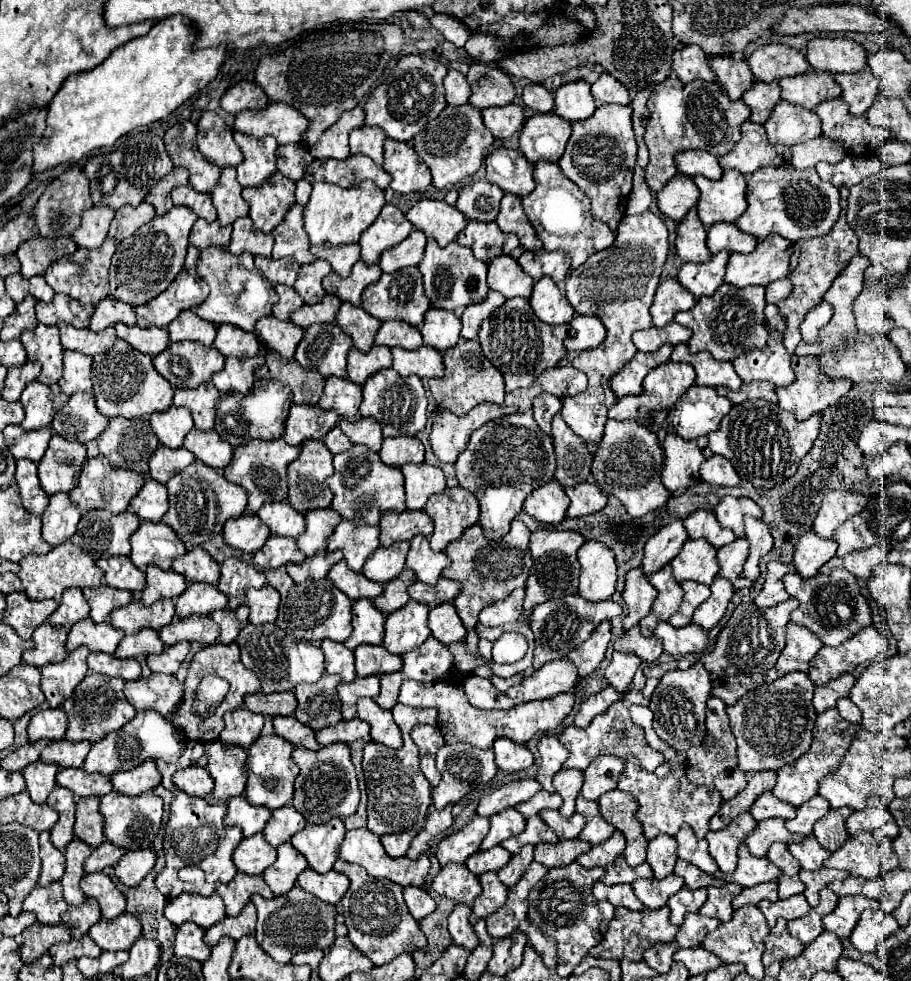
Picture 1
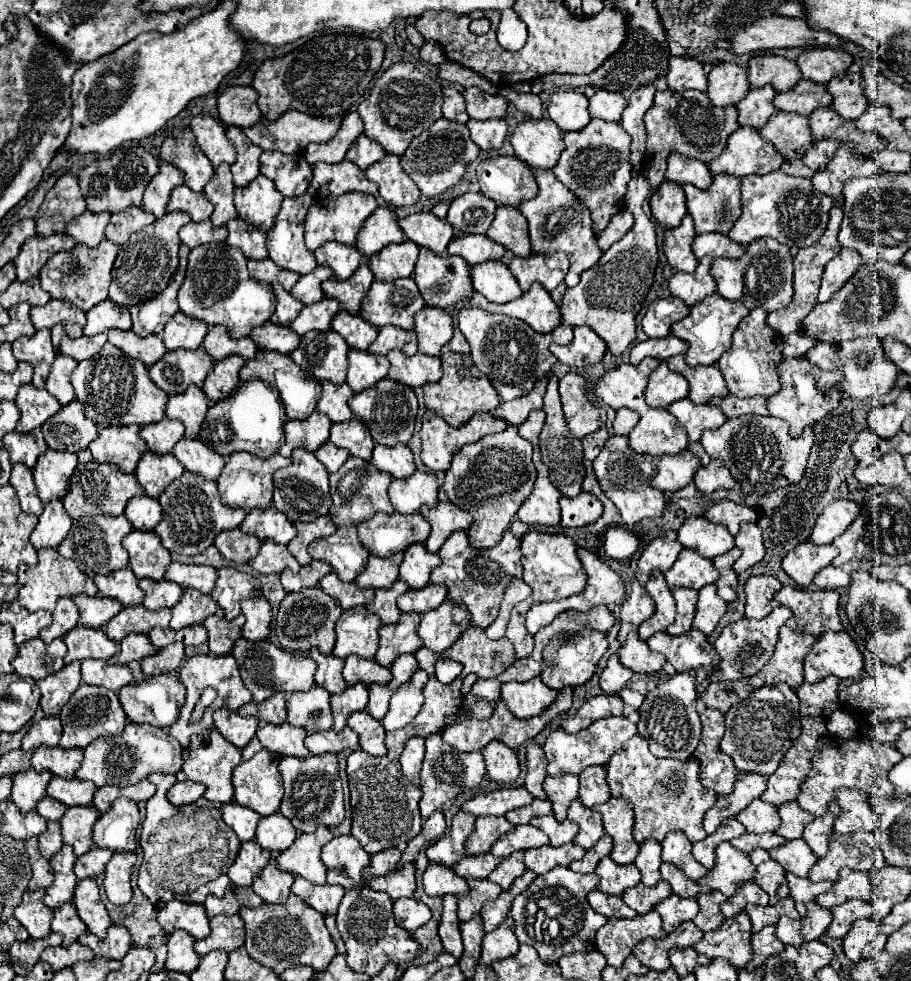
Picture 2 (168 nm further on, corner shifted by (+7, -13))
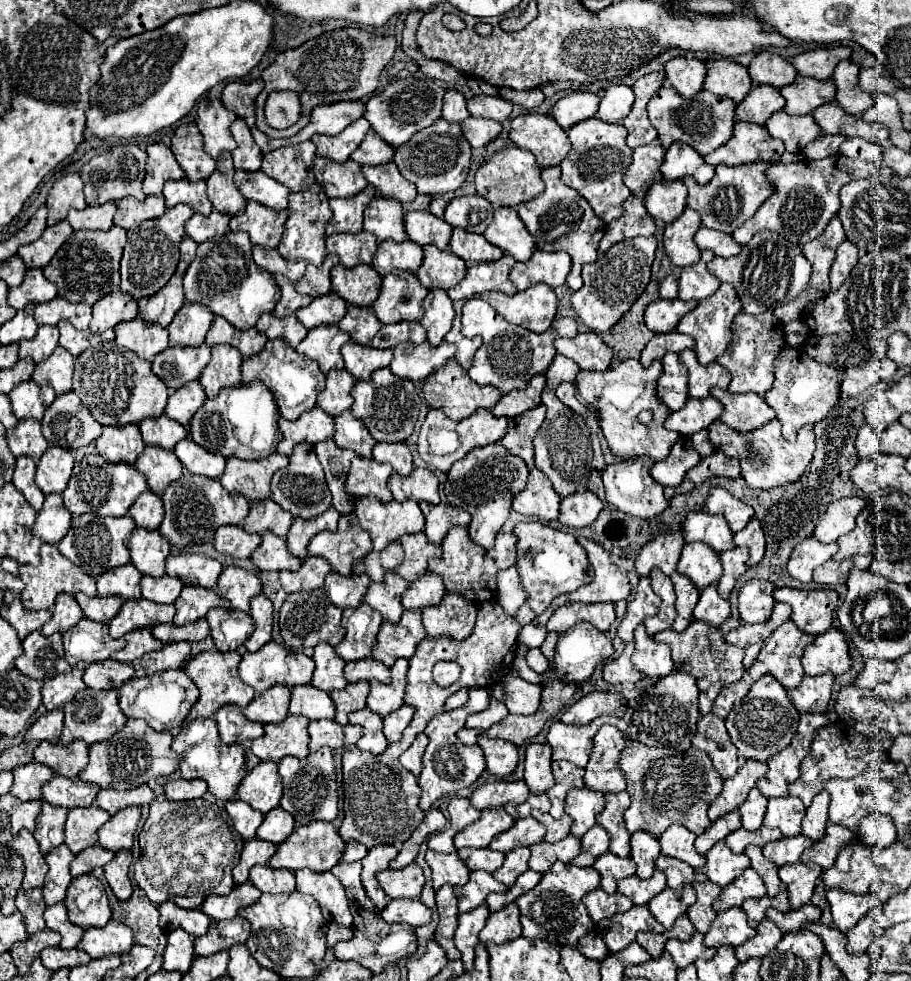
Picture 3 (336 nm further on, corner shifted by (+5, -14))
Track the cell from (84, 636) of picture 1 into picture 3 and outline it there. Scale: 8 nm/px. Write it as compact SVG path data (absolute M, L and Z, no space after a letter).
M82 618L76 626L64 632L64 650L66 660L74 666L76 662L98 662L108 660L114 652L122 650L126 646L124 638L110 638L108 624L94 622L88 618Z

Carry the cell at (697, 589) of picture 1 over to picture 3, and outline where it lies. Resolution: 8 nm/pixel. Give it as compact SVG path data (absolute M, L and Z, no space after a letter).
M674 572L670 578L674 582L676 596L678 596L678 602L676 602L678 616L674 622L674 630L682 632L692 622L692 610L700 598L700 590L694 586L694 582L690 582L688 576L684 576L680 572Z

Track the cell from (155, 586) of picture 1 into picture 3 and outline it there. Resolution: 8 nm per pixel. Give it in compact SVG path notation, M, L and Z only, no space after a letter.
M142 576L142 580L140 580L142 598L146 598L150 602L158 602L158 604L176 602L176 598L180 596L182 588L184 588L182 580L180 578L172 578L172 576L162 576L162 578Z

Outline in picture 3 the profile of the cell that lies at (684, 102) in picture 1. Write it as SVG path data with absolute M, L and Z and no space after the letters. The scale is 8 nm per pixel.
M660 88L658 96L654 94L648 102L648 118L652 126L658 130L658 138L664 148L680 140L692 146L700 156L706 156L720 144L728 142L728 138L732 136L734 108L736 108L734 100L710 94L706 90L700 90L692 100L684 100L674 88Z

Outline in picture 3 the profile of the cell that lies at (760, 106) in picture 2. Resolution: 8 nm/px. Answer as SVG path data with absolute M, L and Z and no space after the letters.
M768 84L754 86L750 94L736 106L736 118L752 124L766 124L766 120L784 108L782 94Z

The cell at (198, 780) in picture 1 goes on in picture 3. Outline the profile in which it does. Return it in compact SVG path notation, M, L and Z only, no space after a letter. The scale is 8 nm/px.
M184 778L166 782L166 786L164 786L166 798L170 798L172 802L202 798L202 794L204 794L206 790L208 790L208 788L206 788L206 782L202 782L202 780L184 780Z

